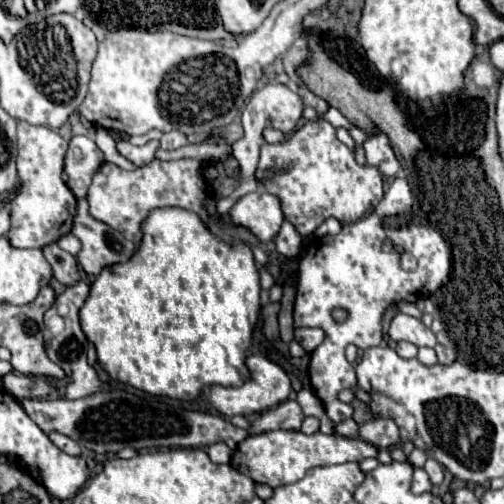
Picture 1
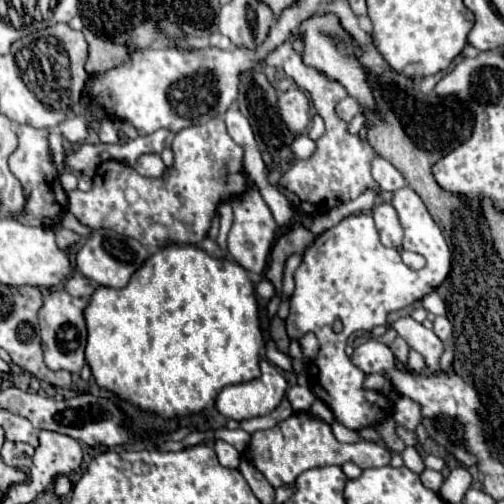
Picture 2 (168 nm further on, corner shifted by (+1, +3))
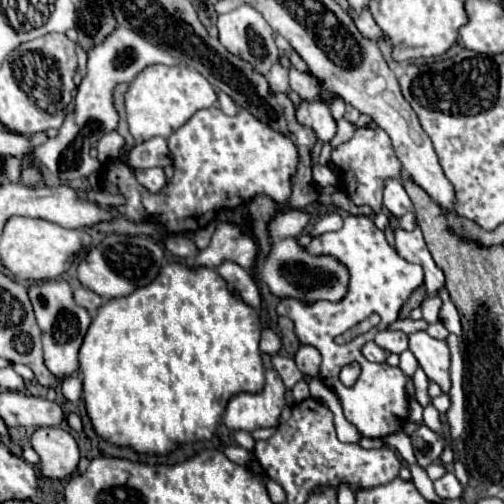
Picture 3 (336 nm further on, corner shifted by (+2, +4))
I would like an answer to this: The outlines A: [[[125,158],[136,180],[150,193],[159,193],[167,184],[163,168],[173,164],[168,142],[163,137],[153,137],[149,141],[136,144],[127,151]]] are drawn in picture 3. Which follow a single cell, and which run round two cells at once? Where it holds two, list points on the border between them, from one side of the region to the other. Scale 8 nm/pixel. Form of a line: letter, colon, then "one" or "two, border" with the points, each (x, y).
A: two, border (162, 168), (155, 166), (133, 170)

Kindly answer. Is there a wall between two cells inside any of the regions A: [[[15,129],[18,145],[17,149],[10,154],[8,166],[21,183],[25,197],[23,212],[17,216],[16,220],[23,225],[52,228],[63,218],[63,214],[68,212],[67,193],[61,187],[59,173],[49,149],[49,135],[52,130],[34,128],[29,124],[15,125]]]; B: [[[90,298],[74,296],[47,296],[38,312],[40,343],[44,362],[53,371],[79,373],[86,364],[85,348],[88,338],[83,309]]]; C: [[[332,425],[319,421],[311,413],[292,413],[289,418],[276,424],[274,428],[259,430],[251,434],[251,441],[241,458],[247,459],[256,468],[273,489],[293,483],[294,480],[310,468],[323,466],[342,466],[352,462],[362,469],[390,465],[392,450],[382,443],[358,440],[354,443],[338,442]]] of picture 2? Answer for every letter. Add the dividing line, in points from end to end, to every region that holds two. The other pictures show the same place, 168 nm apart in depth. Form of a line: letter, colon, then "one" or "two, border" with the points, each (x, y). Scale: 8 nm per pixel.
A: one
B: one
C: one

